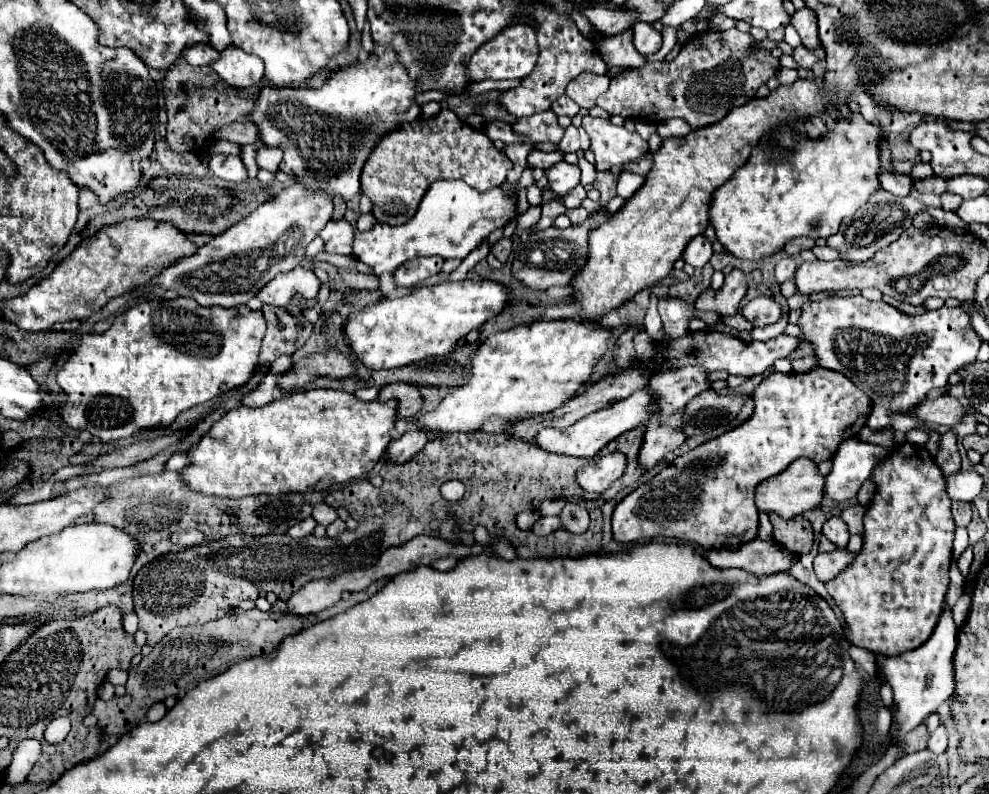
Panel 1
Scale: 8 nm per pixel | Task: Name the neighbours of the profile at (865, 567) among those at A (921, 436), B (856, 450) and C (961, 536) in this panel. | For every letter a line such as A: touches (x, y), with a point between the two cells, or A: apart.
A: touches (915, 443)
B: touches (877, 463)
C: touches (952, 543)

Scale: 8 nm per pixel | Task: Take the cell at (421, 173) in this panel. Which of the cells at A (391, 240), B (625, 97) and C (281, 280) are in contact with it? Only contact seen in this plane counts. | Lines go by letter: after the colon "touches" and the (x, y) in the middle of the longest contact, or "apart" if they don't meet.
A: touches (427, 190)
B: apart
C: apart

